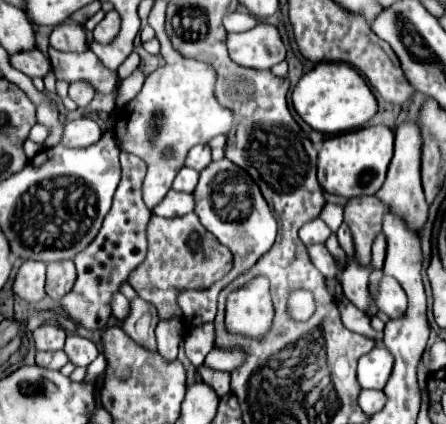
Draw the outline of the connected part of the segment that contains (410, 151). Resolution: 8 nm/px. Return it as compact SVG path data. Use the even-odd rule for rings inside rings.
M404 120L396 128L396 142L394 142L394 158L388 168L388 176L380 192L376 194L386 206L390 206L396 214L400 214L412 230L420 230L422 224L426 222L428 216L428 204L424 198L422 190L422 180L420 180L420 148L422 148L422 136L420 136L420 124L416 120Z

